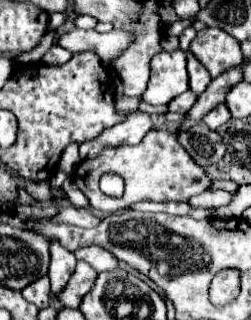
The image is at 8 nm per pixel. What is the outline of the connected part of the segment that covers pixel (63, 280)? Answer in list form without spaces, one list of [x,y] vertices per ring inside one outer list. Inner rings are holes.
[[[52,241],[50,253],[52,253],[52,263],[50,263],[48,277],[52,283],[52,295],[58,295],[62,287],[66,287],[70,275],[74,273],[76,257],[70,251],[66,251],[58,241]]]

